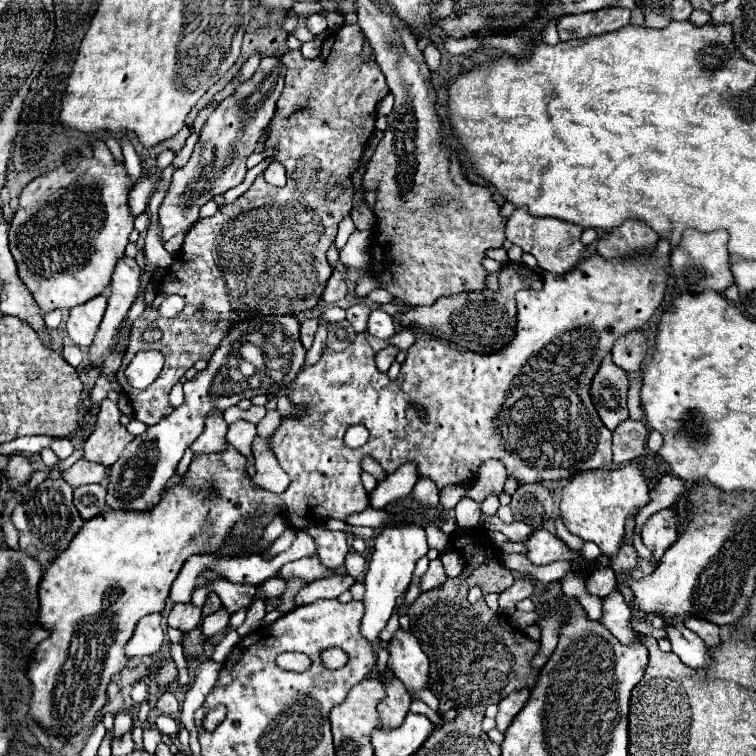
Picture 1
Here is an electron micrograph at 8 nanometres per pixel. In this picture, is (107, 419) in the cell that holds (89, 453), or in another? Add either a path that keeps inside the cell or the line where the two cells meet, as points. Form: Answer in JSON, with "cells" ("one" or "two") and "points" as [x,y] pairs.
{"cells":"one","points":[[99,436]]}

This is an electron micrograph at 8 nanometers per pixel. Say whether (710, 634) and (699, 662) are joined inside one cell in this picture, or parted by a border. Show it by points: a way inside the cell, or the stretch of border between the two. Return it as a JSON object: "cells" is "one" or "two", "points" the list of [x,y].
{"cells":"two","points":[[682,619],[684,625],[690,631],[696,633],[708,648]]}

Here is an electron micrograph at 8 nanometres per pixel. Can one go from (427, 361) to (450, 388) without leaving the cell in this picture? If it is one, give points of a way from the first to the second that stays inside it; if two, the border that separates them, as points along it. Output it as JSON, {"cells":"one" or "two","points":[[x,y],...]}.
{"cells":"one","points":[[455,379]]}

